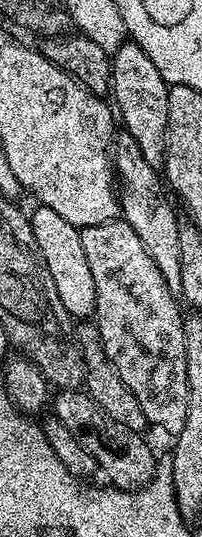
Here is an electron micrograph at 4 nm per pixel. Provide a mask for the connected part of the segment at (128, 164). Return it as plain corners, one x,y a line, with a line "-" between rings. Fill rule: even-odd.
123,129
117,130
114,135
114,150
111,152
114,164
114,175
124,186
124,195
119,196
122,208
122,218
125,223
138,233
142,245
146,245
146,253
154,257
154,265
158,265
158,273
162,273
162,281
170,289
170,293
179,296
182,289
182,268
180,267
180,247
178,245
178,229
181,220
176,219
176,211
164,200
164,195
160,192
162,179
157,168
146,161
142,149
138,149
138,141
130,137
130,133

